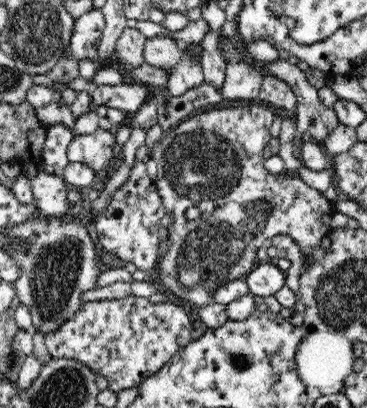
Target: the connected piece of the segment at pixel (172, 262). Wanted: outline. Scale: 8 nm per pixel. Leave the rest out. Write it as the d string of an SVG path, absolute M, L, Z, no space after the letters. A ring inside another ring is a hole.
M252 101L249 105L239 105L231 107L215 106L208 111L198 113L191 119L185 120L183 123L177 125L176 128L168 129L161 135L160 141L154 143L151 147L150 157L156 162L157 165L157 177L155 184L160 194L161 200L165 205L168 217L170 217L170 225L168 227L168 241L164 243L162 248L162 261L160 261L158 269L160 281L158 285L161 290L168 293L172 300L176 300L183 305L192 306L195 309L204 307L208 303L213 303L210 298L210 291L218 289L222 283L232 280L243 279L252 268L258 264L256 259L256 251L261 246L263 238L272 238L278 233L284 233L292 237L294 243L298 245L299 251L302 254L302 269L307 270L313 263L318 263L324 255L326 255L326 247L321 245L322 239L329 237L331 229L331 219L337 212L335 204L328 200L324 196L324 191L318 191L313 187L310 187L294 170L284 170L282 173L272 174L270 171L264 168L265 159L262 156L264 149L267 147L270 138L270 127L274 119L275 114L270 110L269 106L260 104L258 101ZM188 206L196 206L200 211L200 217L197 221L188 222L184 217L184 211Z

